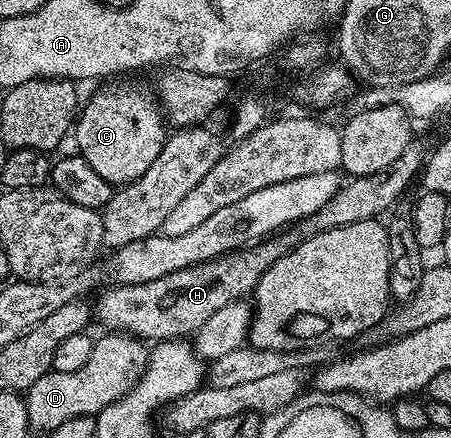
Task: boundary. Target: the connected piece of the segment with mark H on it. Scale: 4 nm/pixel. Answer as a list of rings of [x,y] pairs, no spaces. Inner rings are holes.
[[[418,136],[411,137],[408,148],[388,168],[380,172],[372,172],[372,176],[350,178],[312,216],[297,223],[285,232],[279,232],[257,244],[251,244],[241,250],[223,254],[221,258],[213,258],[211,262],[201,262],[188,268],[180,268],[180,272],[172,272],[168,276],[160,276],[160,280],[152,280],[148,284],[115,285],[103,289],[97,295],[98,303],[93,303],[92,314],[98,322],[110,332],[129,334],[143,340],[182,340],[193,335],[210,319],[224,304],[245,299],[253,295],[256,284],[280,256],[293,250],[304,238],[319,234],[332,228],[340,228],[348,224],[356,224],[369,218],[381,219],[385,210],[390,210],[402,198],[402,193],[410,186],[410,181],[421,175],[427,157],[432,149],[431,143],[426,143]]]

